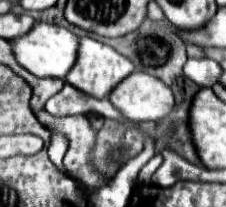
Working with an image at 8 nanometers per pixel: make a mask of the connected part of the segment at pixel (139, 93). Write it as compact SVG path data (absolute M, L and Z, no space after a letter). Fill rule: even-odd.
M142 71L126 77L112 91L110 101L132 121L162 121L176 105L172 89L158 77Z

